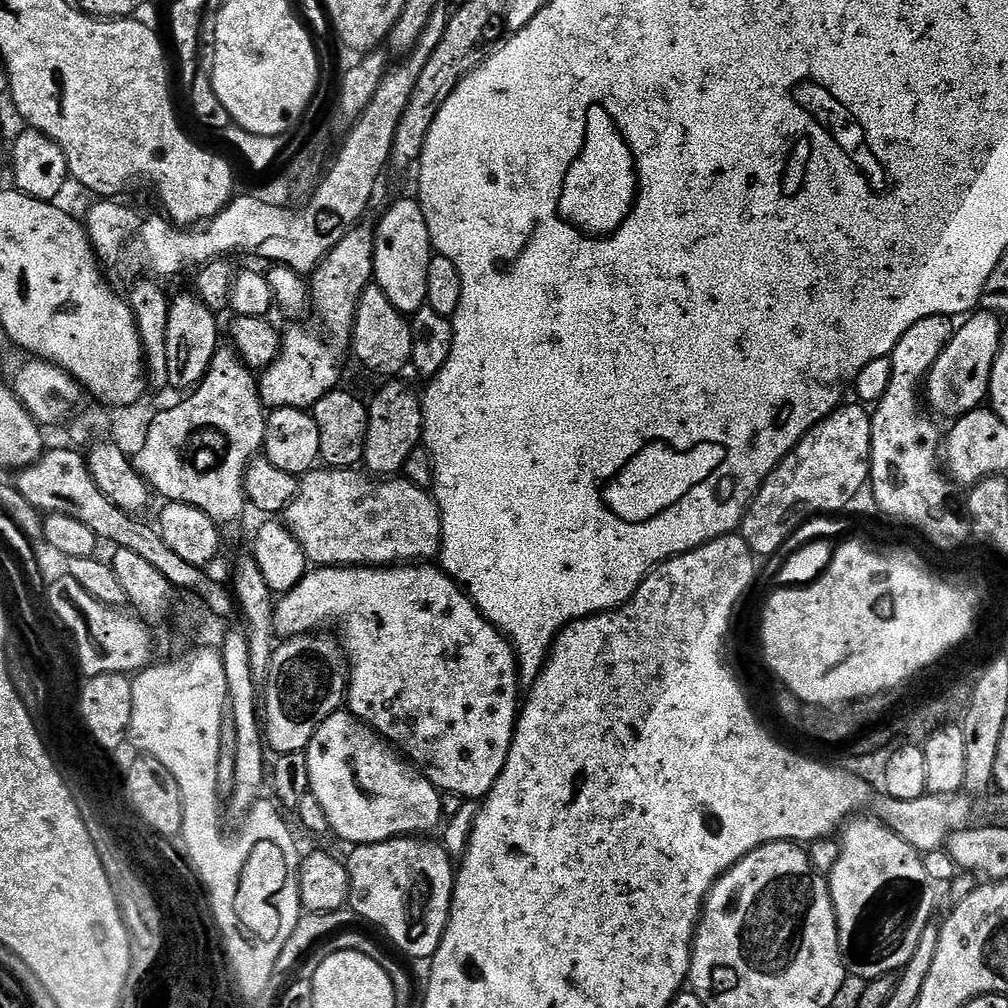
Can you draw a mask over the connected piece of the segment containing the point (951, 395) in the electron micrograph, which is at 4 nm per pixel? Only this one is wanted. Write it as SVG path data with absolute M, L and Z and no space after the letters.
M976 310L964 322L961 328L959 325L953 331L952 341L946 346L946 350L942 350L926 377L926 404L937 417L959 418L981 407L988 400L994 362L996 355L1000 353L1002 320L994 312Z

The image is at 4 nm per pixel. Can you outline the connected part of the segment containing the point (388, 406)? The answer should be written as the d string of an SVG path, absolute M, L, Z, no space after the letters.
M388 382L385 388L380 388L376 392L376 397L370 400L368 404L368 433L366 434L366 442L364 443L363 467L367 469L373 477L376 478L392 478L404 468L404 463L412 456L415 448L419 449L422 444L424 434L424 410L422 400L419 395L416 396L404 384L396 384L400 382Z

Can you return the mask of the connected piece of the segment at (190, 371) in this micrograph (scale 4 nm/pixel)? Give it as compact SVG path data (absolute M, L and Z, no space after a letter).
M195 294L172 296L170 322L166 322L166 358L168 359L168 388L192 390L203 380L220 340L220 328L216 325L217 313L212 312Z

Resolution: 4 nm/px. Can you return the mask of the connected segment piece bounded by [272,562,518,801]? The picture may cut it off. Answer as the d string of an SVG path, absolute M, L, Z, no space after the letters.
M416 562L411 566L316 566L305 572L303 578L290 591L283 593L275 601L275 612L272 615L272 627L280 638L307 636L319 633L320 628L337 628L339 643L346 657L348 683L346 685L346 708L357 716L363 724L370 725L377 734L383 736L393 748L399 750L421 774L441 792L453 792L469 801L479 801L487 797L504 768L508 751L512 745L512 736L516 733L518 719L518 696L516 700L516 684L518 685L518 665L516 650L512 641L495 628L481 612L476 615L480 624L472 624L468 628L468 604L472 601L468 593L439 567L428 562Z

